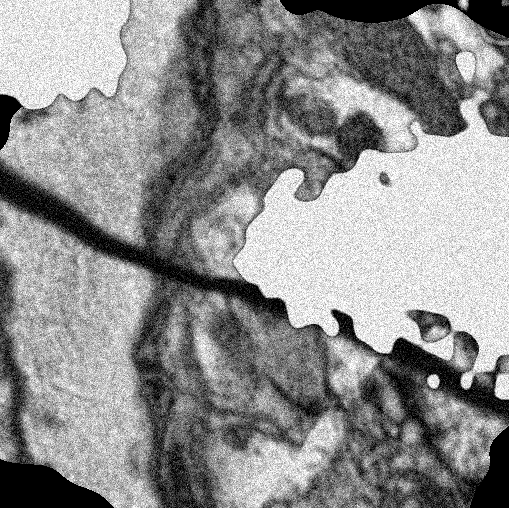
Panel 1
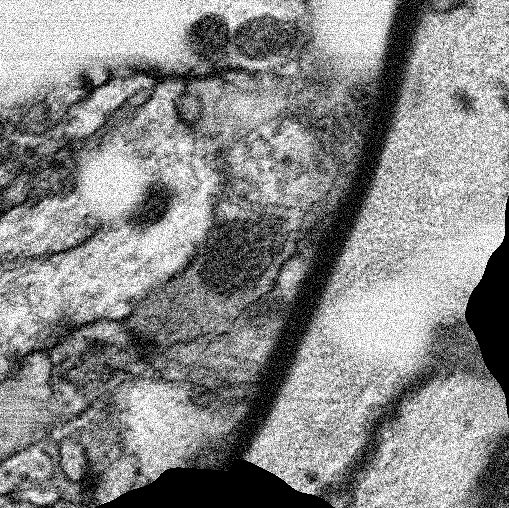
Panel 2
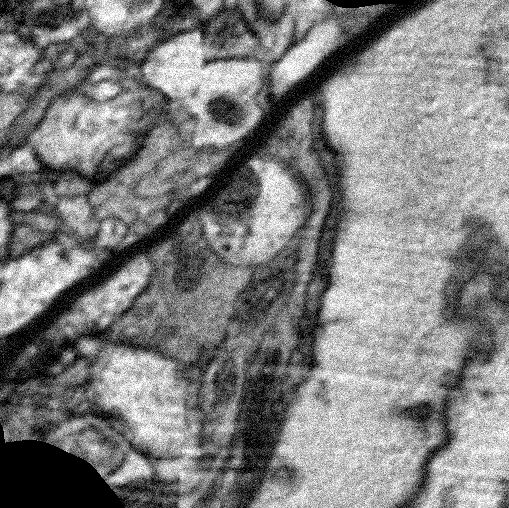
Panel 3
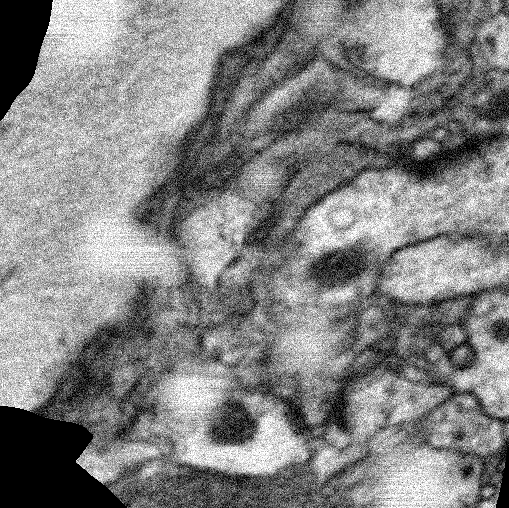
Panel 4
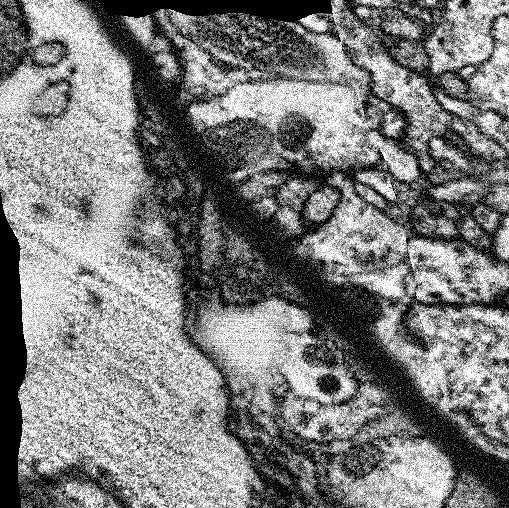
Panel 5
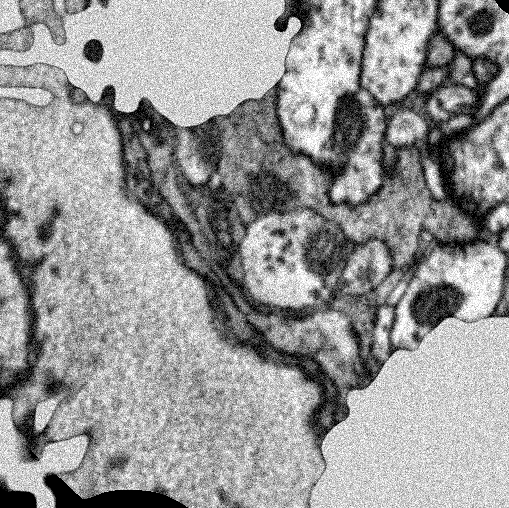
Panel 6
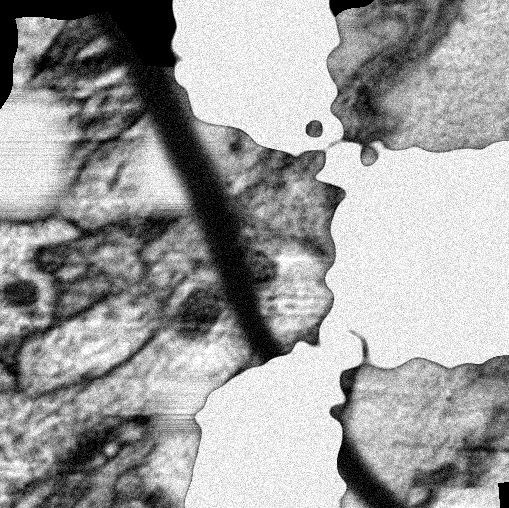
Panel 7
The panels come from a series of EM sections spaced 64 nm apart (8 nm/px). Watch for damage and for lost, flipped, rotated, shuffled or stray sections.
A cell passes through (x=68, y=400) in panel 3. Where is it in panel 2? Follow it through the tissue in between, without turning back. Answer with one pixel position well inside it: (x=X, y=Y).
(x=112, y=471)

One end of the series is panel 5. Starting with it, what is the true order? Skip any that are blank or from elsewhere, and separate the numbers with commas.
5, 2, 1, 4, 6, 7, 3

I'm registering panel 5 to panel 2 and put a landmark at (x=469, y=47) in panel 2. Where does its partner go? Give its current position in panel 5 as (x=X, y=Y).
(x=23, y=158)

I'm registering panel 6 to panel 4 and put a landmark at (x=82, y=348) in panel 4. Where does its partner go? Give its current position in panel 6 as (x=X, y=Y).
(x=314, y=447)

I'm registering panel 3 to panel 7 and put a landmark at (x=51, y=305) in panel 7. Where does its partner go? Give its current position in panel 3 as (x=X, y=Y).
(x=7, y=236)

